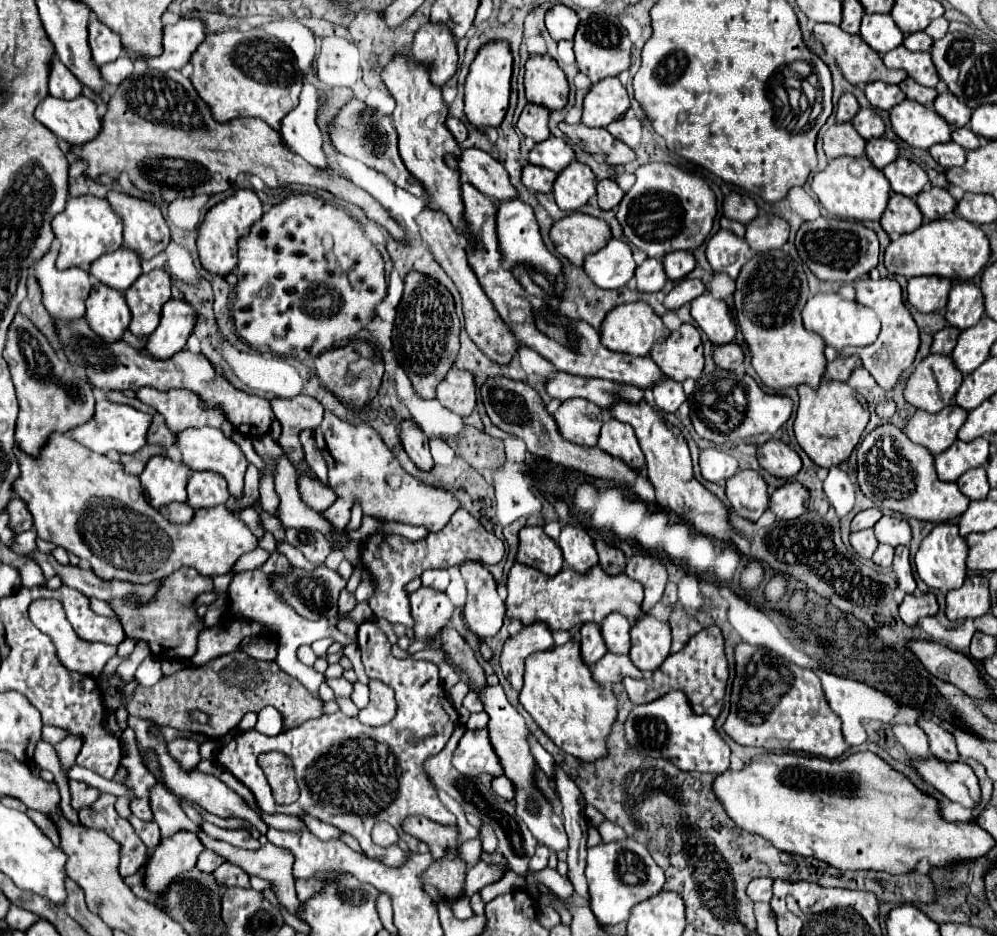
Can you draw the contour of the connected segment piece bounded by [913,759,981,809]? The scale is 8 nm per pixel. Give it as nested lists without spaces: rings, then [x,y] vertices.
[[[937,759],[915,761],[913,765],[921,773],[921,777],[927,783],[931,783],[937,791],[941,791],[947,799],[957,801],[969,809],[975,809],[981,805],[979,779],[969,765],[961,761],[943,763]]]

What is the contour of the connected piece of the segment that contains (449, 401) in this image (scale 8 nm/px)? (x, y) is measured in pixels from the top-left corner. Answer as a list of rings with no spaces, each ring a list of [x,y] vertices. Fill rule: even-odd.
[[[453,367],[447,377],[439,383],[437,399],[449,411],[459,413],[461,417],[469,415],[477,405],[477,387],[473,373]]]

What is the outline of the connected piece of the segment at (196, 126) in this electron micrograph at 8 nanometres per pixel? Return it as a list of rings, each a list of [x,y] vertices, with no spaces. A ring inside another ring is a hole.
[[[147,71],[143,75],[133,73],[127,77],[107,103],[101,133],[87,145],[71,145],[69,151],[87,163],[85,175],[89,179],[99,181],[101,175],[107,175],[111,181],[117,181],[121,173],[127,173],[137,189],[159,195],[167,203],[177,197],[227,191],[243,171],[261,177],[271,189],[287,183],[327,189],[333,195],[359,205],[369,219],[403,241],[401,227],[367,191],[343,177],[329,177],[325,171],[309,165],[303,157],[289,151],[279,133],[265,121],[251,117],[225,123],[213,121],[209,107],[197,95],[191,79],[181,71]],[[139,115],[153,115],[153,121]]]

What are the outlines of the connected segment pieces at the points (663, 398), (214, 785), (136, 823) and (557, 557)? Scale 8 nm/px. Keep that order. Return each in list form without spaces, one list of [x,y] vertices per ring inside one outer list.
[[[663,379],[653,387],[653,397],[655,397],[655,405],[657,409],[665,411],[665,413],[675,413],[679,409],[679,405],[687,399],[683,393],[681,383],[671,381],[671,379]]]
[[[130,716],[129,727],[135,729],[137,743],[139,743],[139,749],[141,749],[141,751],[147,751],[147,749],[151,749],[151,747],[157,751],[157,755],[159,755],[159,763],[161,763],[161,769],[163,769],[163,779],[165,779],[165,783],[169,785],[169,789],[171,789],[173,793],[177,793],[177,795],[181,795],[181,797],[187,797],[187,799],[191,799],[191,801],[195,801],[195,803],[199,803],[203,809],[207,809],[209,813],[213,813],[213,815],[217,815],[217,817],[223,817],[223,819],[237,817],[237,819],[247,821],[251,827],[259,829],[261,833],[267,831],[267,825],[265,825],[265,821],[261,819],[261,815],[259,815],[257,811],[253,811],[253,809],[245,803],[245,799],[239,797],[233,789],[229,789],[223,781],[219,781],[219,779],[213,777],[213,775],[201,773],[201,771],[197,771],[197,769],[195,769],[195,771],[189,771],[189,773],[183,771],[183,769],[179,769],[179,765],[167,755],[167,747],[165,747],[165,743],[149,735],[149,727],[153,727],[153,721],[145,721],[145,719]]]
[[[131,817],[129,823],[133,825],[133,829],[135,829],[135,833],[139,835],[139,839],[141,839],[151,851],[159,845],[159,839],[161,839],[161,837],[159,837],[159,827],[157,827],[155,821],[145,823],[145,821],[137,819],[137,817]]]
[[[523,527],[519,533],[517,561],[543,571],[553,577],[563,569],[563,555],[559,545],[543,533],[541,527]]]

